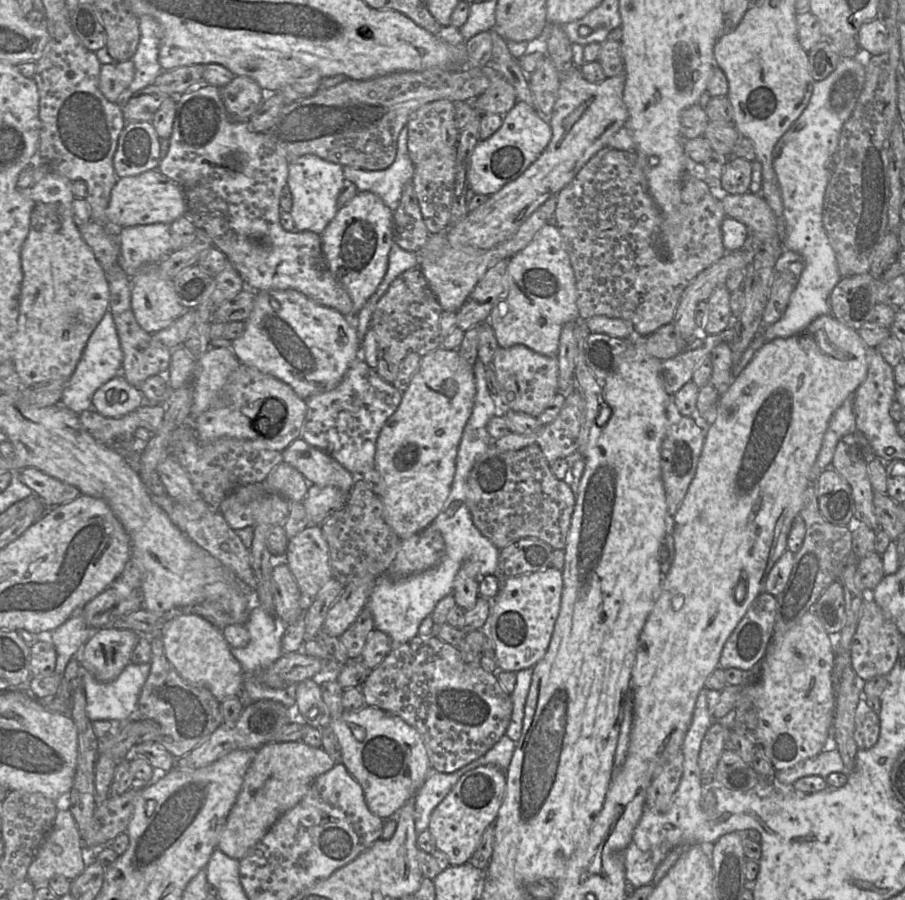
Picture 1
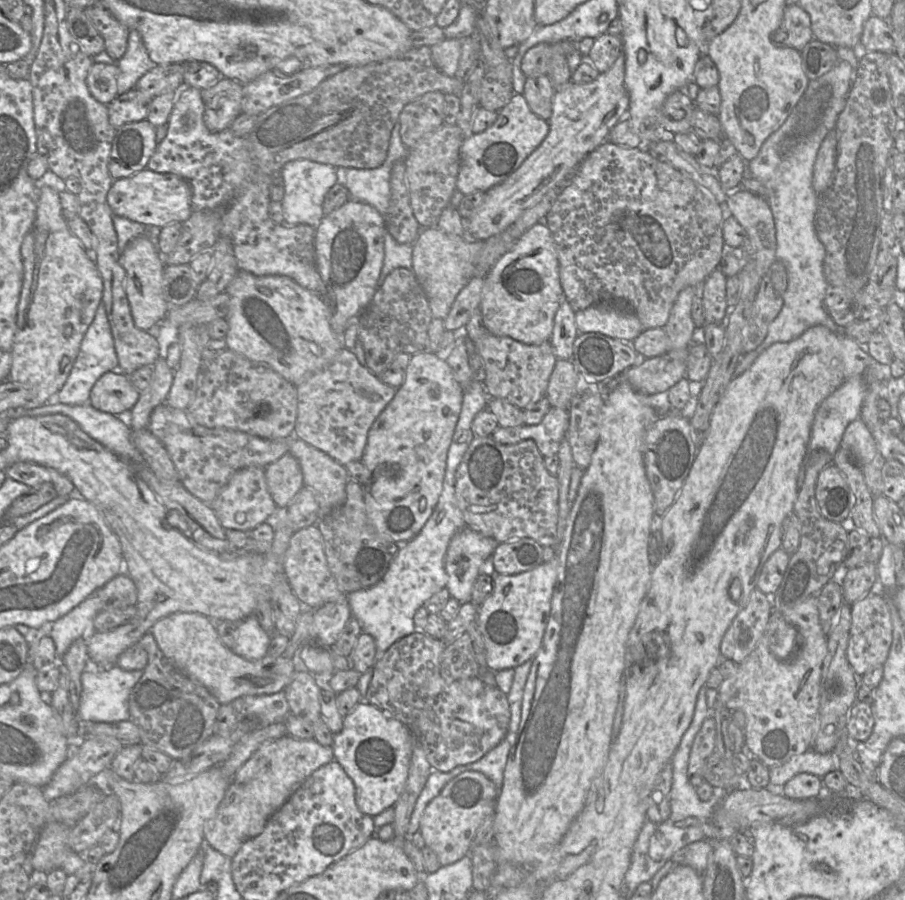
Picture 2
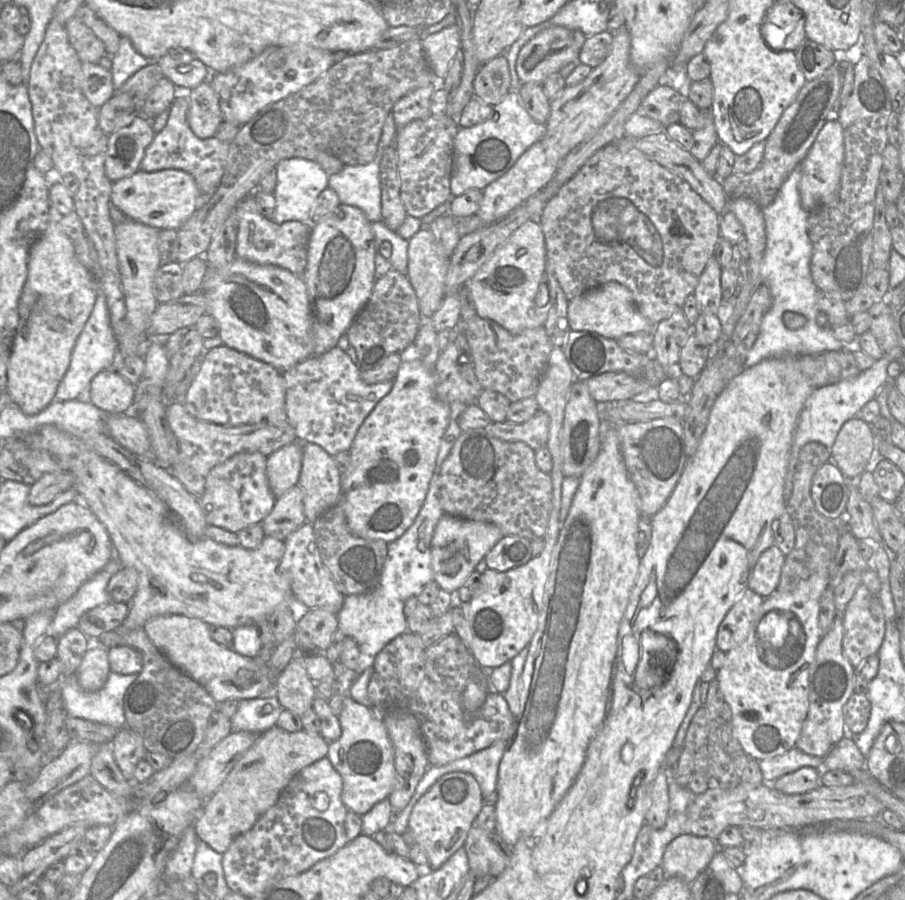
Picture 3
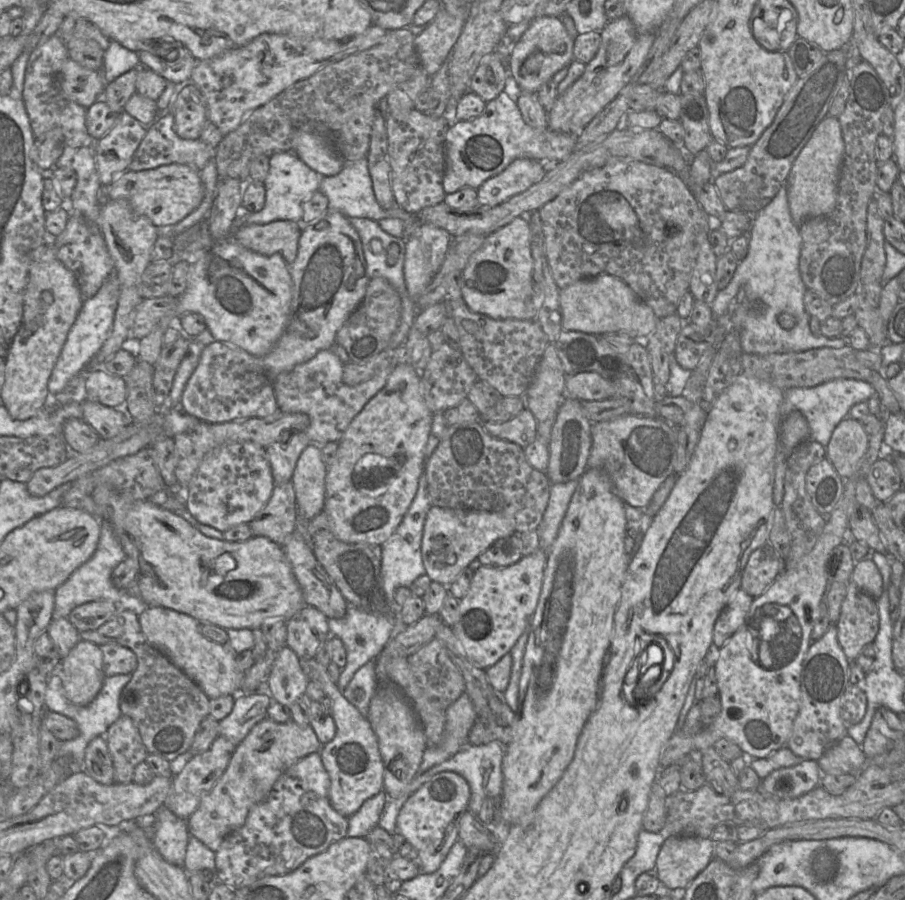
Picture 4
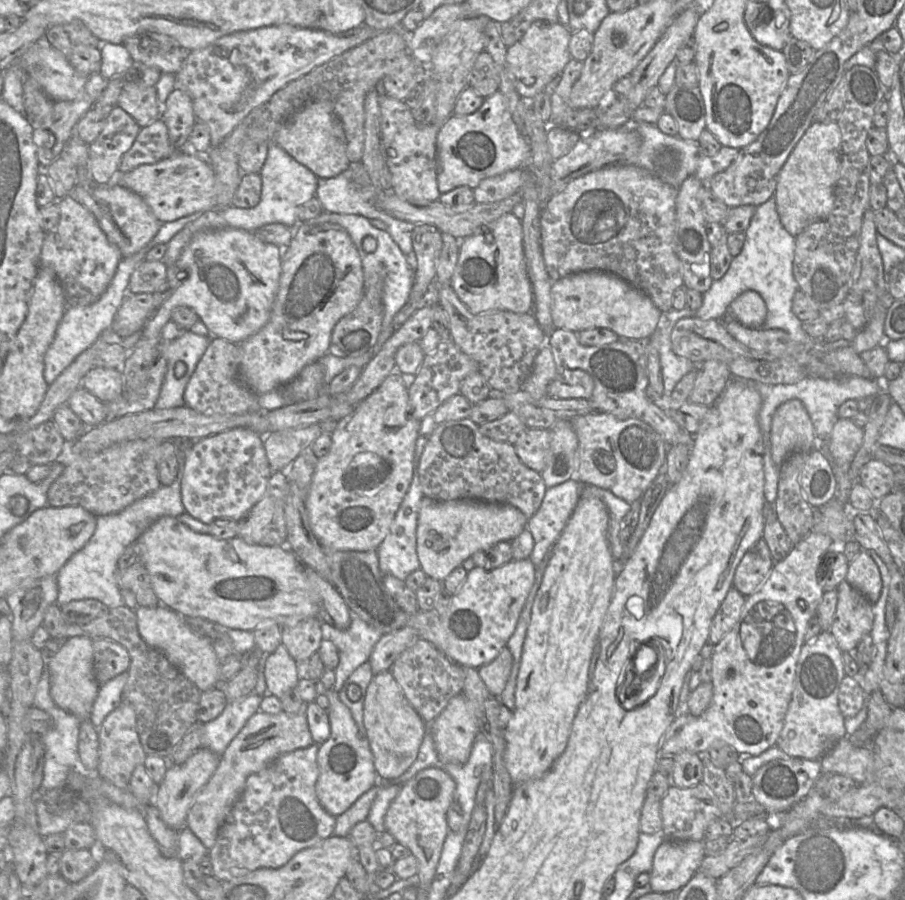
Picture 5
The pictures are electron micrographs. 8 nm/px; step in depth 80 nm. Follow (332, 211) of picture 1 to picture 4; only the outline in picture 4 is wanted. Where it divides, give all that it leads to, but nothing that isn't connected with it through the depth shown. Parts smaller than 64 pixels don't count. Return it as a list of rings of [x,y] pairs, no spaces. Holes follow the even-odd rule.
[[[279,152],[269,158],[269,172],[264,181],[265,205],[259,212],[240,211],[235,219],[232,234],[249,224],[268,224],[277,220],[292,220],[301,223],[304,203],[317,191],[322,180],[321,174],[308,167],[293,152]]]

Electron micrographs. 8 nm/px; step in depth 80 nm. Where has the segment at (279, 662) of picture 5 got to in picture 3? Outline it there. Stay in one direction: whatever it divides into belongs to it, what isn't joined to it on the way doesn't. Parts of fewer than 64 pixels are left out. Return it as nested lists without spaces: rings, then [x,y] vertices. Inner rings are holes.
[[[296,650],[295,657],[277,674],[276,696],[284,709],[299,716],[312,709],[316,698],[315,682],[300,662],[300,650]]]

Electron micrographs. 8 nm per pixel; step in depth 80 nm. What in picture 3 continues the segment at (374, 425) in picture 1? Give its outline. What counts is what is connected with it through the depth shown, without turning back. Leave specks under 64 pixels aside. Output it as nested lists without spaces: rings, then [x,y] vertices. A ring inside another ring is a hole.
[[[334,347],[320,355],[313,355],[282,372],[286,384],[287,418],[298,440],[317,444],[330,455],[349,451],[365,418],[393,386],[393,380],[368,384],[362,380],[360,372],[361,368],[339,347]]]

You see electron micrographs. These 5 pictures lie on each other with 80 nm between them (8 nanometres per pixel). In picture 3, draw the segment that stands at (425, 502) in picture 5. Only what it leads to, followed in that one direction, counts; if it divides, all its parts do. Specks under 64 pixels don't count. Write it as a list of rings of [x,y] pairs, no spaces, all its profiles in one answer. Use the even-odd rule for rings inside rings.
[[[445,513],[436,525],[430,547],[434,581],[440,589],[451,593],[453,600],[461,601],[457,590],[503,536],[505,535],[501,529],[493,523],[468,520]]]

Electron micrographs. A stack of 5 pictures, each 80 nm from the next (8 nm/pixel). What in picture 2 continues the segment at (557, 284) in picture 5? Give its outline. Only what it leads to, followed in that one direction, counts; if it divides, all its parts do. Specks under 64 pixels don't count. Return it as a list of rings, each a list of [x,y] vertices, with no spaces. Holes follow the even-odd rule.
[[[607,304],[575,312],[575,324],[578,333],[601,333],[622,342],[632,342],[645,330],[634,312]]]

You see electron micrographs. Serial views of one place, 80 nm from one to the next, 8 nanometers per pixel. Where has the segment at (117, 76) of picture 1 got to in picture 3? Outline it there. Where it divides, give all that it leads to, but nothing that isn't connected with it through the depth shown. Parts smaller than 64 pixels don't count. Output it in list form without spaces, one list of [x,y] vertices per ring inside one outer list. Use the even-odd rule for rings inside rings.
[[[98,63],[82,64],[80,87],[86,99],[97,108],[116,93],[111,71]]]

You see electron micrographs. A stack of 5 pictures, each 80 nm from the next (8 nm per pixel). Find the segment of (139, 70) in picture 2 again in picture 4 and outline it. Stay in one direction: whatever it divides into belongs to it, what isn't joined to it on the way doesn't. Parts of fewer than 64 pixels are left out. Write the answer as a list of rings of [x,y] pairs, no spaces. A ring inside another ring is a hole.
[[[116,41],[104,51],[101,73],[105,82],[111,82],[140,65],[139,56]]]

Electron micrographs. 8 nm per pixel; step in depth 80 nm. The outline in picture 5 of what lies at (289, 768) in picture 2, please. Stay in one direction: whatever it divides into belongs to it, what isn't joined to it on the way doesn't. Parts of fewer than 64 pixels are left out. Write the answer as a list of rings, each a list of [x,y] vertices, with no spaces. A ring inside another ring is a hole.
[[[258,711],[248,719],[220,756],[216,771],[196,795],[188,811],[185,825],[210,850],[216,842],[220,827],[242,796],[247,778],[265,768],[278,756],[313,744],[306,715],[288,714],[283,711],[278,714],[267,714]]]

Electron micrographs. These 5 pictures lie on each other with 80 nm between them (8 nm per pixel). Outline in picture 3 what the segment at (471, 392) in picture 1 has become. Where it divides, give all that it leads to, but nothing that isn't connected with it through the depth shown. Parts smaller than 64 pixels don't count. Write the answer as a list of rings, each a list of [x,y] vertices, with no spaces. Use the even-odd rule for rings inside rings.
[[[409,359],[405,362],[402,362],[398,368],[396,377],[393,380],[392,389],[376,404],[376,406],[359,427],[352,445],[348,451],[351,460],[350,465],[344,472],[341,473],[342,499],[340,502],[343,505],[347,524],[352,533],[364,539],[382,540],[386,543],[389,543],[401,537],[405,531],[413,524],[423,505],[431,479],[434,475],[441,439],[449,424],[450,415],[450,405],[440,400],[435,392],[434,365],[426,365],[420,359]]]

